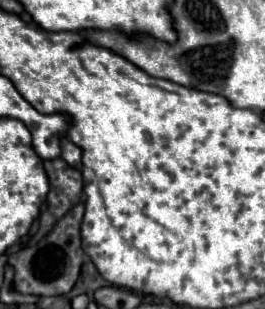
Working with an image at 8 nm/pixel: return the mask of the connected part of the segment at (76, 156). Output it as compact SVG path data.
M61 137L61 157L75 169L81 169L81 149L73 145L67 137Z

